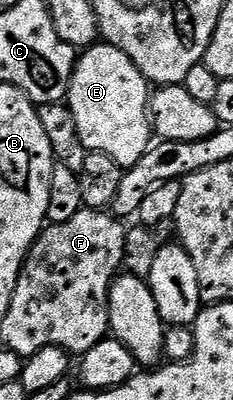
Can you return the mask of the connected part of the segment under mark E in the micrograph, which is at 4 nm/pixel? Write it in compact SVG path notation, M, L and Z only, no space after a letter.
M107 44L88 47L79 55L72 83L68 89L67 105L72 107L74 120L78 123L78 136L89 152L102 152L122 167L133 166L154 142L154 131L150 117L150 83L144 73L118 48Z

